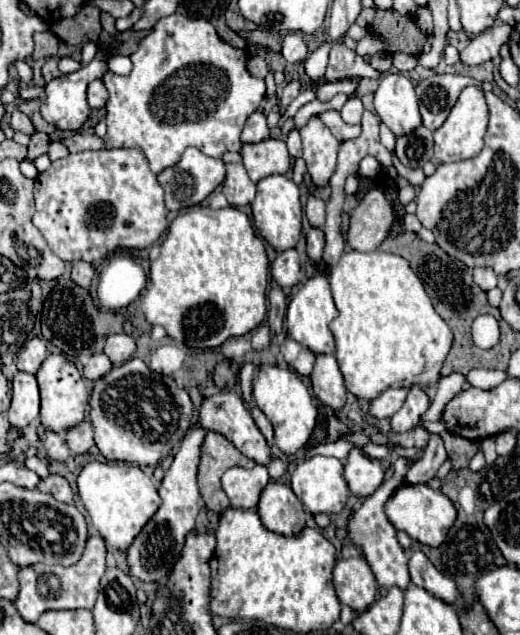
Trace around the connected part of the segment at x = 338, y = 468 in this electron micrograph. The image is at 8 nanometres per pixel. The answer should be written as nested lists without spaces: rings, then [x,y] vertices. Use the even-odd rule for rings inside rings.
[[[313,456],[297,464],[297,468],[291,474],[291,490],[297,494],[297,498],[303,502],[305,512],[309,514],[337,514],[343,510],[347,498],[349,498],[349,488],[343,478],[343,464],[337,458],[327,458],[327,456]]]

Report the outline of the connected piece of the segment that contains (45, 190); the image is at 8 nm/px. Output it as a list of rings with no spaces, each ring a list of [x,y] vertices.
[[[139,148],[119,150],[85,150],[55,160],[49,170],[35,180],[35,226],[47,240],[49,248],[65,262],[97,262],[115,250],[143,250],[159,240],[167,228],[167,208],[163,204],[163,188],[151,172],[145,154]]]

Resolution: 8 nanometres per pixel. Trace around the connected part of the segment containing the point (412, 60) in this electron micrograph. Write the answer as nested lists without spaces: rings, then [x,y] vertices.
[[[398,52],[392,55],[392,64],[399,71],[408,72],[416,68],[418,62],[415,56]]]

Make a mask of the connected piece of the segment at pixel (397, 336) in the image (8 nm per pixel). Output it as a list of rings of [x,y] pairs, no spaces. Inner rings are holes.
[[[349,250],[331,270],[329,284],[339,310],[329,330],[335,336],[335,358],[351,394],[373,400],[395,384],[429,386],[437,382],[453,332],[435,312],[423,282],[403,256]],[[423,372],[425,378],[421,378]]]

